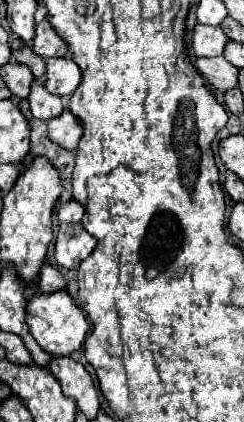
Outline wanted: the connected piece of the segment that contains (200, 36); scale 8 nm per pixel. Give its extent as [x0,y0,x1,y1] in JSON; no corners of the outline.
[192,24,228,56]

